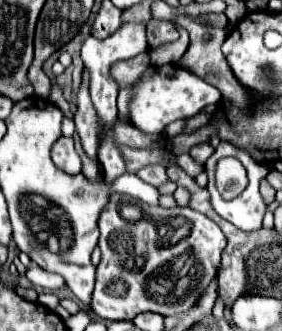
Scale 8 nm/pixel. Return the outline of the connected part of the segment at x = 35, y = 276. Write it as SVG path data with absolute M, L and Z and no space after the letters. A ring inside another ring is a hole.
M30 265L28 271L26 271L26 277L34 283L34 285L40 285L40 287L46 287L46 289L60 289L66 285L66 281L56 275L56 273L48 273L44 269L40 269L38 265Z

